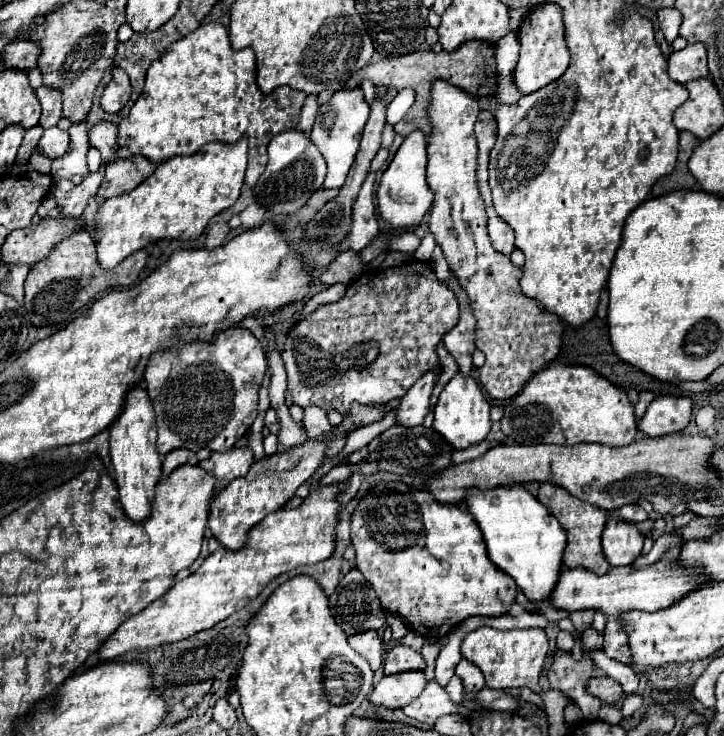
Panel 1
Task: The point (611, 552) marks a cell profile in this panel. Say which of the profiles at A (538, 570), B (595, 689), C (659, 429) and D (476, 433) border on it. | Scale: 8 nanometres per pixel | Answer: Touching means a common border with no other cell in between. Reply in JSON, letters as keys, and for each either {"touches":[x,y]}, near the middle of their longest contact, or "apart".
{"A":"apart","B":"apart","C":"apart","D":"apart"}

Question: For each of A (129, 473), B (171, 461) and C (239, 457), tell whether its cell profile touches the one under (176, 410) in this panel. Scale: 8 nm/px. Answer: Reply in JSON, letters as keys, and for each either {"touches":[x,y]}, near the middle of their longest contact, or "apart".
{"A":{"touches":[155,420]},"B":{"touches":[178,448]},"C":{"touches":[224,451]}}

